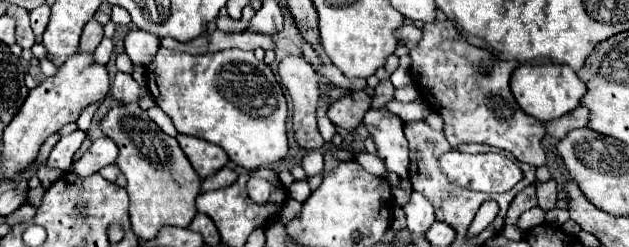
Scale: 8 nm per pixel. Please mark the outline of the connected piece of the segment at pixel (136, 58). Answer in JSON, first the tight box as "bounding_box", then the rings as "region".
{"bounding_box":[125,29,161,67],"region":[[[141,29],[129,31],[125,37],[125,53],[129,55],[129,59],[135,65],[141,65],[141,67],[149,65],[149,61],[157,53],[159,45],[161,45],[161,39],[157,35],[145,33]]]}

